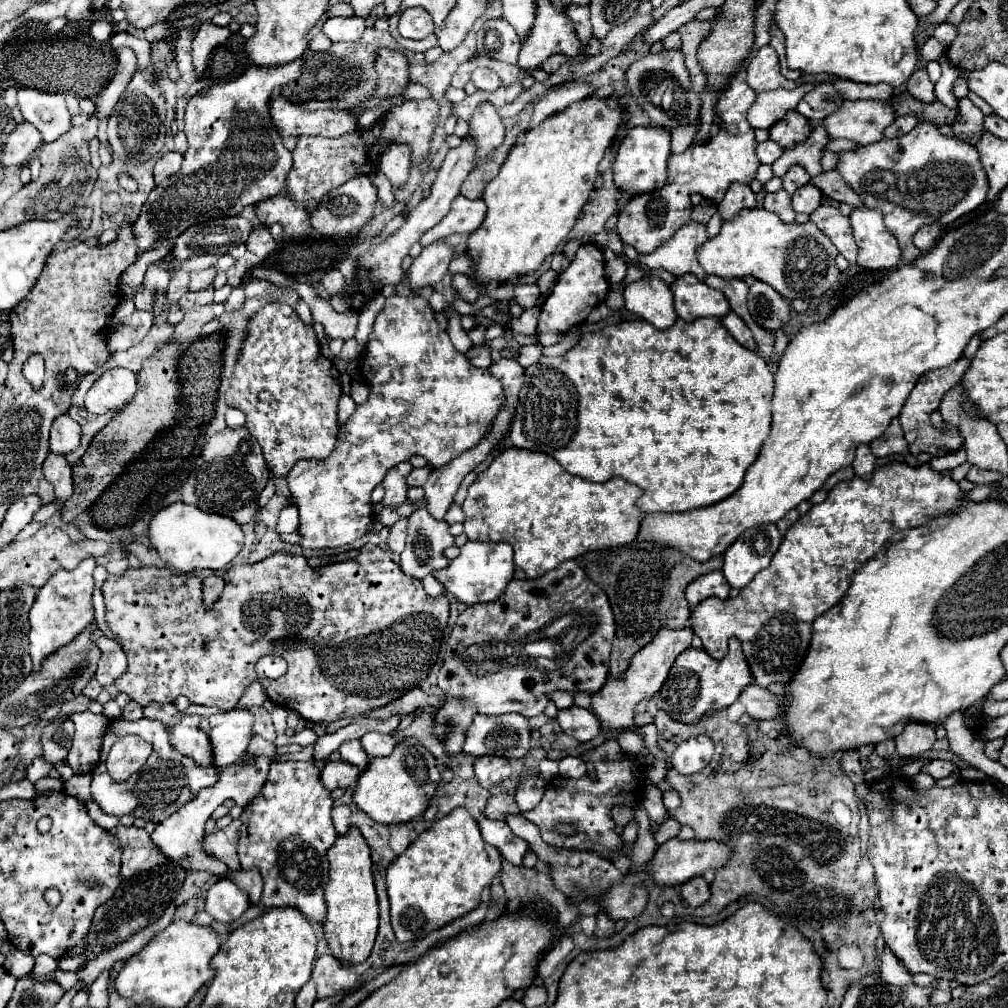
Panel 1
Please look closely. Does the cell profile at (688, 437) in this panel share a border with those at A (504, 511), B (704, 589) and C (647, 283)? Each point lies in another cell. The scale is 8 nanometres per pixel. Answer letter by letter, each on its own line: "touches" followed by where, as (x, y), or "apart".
A: touches (582, 476)
B: apart
C: touches (655, 326)

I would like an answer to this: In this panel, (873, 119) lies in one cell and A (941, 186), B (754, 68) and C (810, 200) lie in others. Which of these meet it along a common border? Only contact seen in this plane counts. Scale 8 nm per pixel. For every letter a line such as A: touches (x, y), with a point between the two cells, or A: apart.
A: touches (870, 142)
B: apart
C: apart

